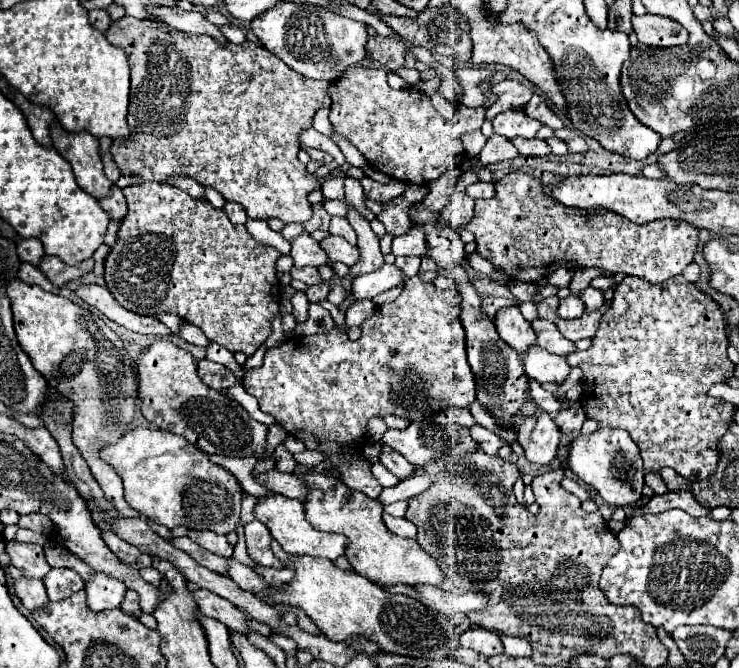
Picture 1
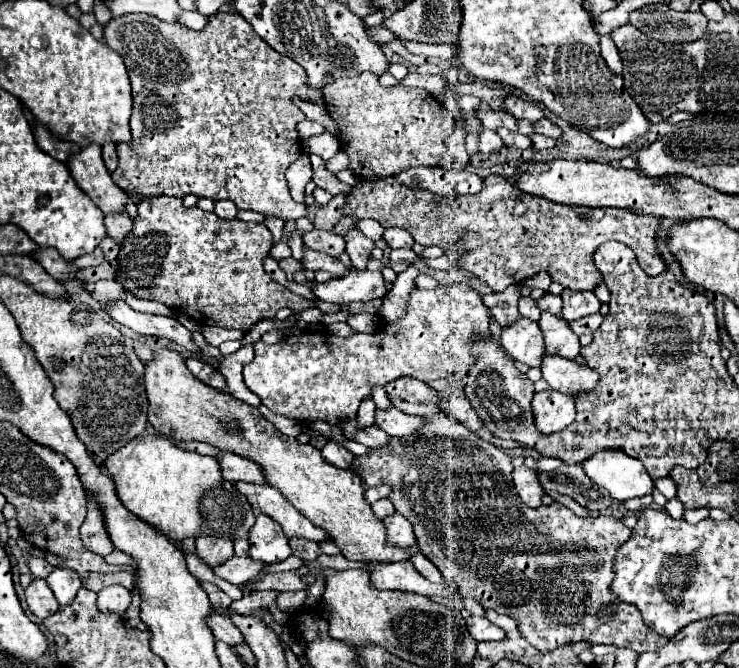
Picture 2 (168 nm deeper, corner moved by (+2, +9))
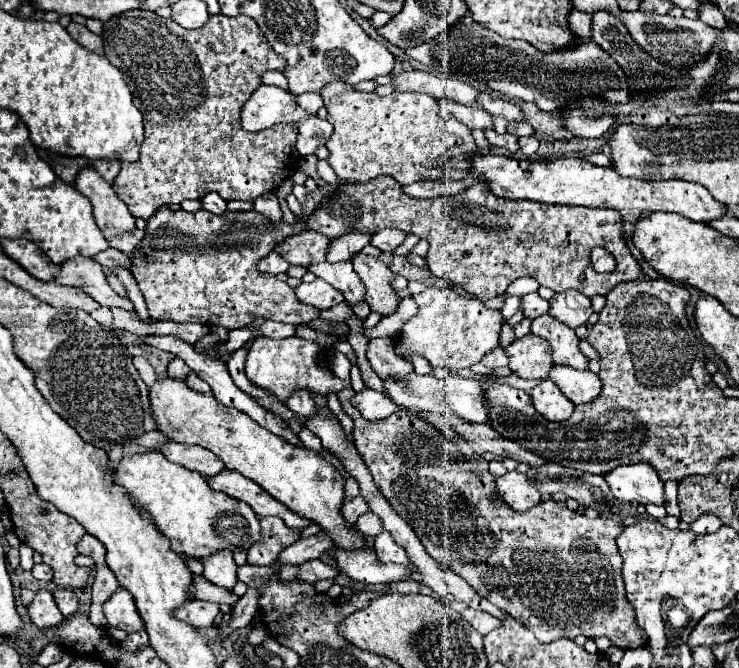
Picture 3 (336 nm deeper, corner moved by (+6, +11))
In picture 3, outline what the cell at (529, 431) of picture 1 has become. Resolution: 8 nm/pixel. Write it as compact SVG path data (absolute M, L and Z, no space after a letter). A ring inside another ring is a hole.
M551 379L541 381L533 391L531 399L535 409L547 419L547 421L565 421L573 415L575 405L555 387Z

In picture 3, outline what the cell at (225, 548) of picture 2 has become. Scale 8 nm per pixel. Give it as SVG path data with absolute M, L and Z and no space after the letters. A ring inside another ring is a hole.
M223 549L221 553L209 555L209 557L203 561L203 567L205 567L203 575L205 575L211 583L215 583L215 585L219 585L219 587L225 587L225 589L233 589L233 587L235 587L235 583L237 583L237 573L235 573L237 563L233 561L231 551Z

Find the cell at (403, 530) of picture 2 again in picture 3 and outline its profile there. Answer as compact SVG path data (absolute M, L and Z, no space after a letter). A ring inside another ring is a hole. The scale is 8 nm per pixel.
M387 531L379 533L373 539L373 549L375 549L375 555L379 557L379 561L391 561L391 563L399 563L399 565L409 567L407 553L391 539L391 533L387 533Z

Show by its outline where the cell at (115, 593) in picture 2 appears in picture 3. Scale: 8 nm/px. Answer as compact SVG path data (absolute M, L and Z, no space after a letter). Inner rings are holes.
M121 587L103 605L103 611L105 611L105 617L107 617L111 627L123 629L127 633L135 633L135 631L141 631L145 627L143 619L139 617L139 611L137 611L137 607L133 603L131 593L127 593Z

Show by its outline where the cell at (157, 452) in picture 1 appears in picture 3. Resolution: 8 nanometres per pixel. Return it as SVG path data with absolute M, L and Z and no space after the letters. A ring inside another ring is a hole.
M157 451L123 457L115 467L115 483L125 487L153 517L157 529L171 541L171 549L179 555L203 559L221 549L247 551L261 537L259 519L247 503L213 491L201 473L171 463Z

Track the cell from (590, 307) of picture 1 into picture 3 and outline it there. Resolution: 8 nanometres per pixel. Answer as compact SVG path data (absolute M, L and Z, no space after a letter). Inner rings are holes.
M575 289L557 293L549 299L549 315L553 319L565 323L571 329L577 329L577 327L585 325L591 313L593 313L591 301Z

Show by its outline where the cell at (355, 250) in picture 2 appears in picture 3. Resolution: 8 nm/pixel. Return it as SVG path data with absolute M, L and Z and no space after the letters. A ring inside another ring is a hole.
M357 253L353 257L353 267L367 287L365 301L369 303L371 311L379 313L381 317L389 317L397 313L401 299L397 297L397 291L391 285L395 277L391 269L385 263L381 263L377 257L367 257L363 253Z

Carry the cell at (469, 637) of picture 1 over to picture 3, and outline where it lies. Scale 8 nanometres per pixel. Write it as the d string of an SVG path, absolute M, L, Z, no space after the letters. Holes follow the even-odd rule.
M463 609L461 615L463 615L463 619L465 619L467 623L471 623L473 629L477 629L481 635L487 635L489 631L493 631L493 629L497 629L497 627L501 625L501 621L499 621L497 617L485 613L485 611L477 611L477 609Z

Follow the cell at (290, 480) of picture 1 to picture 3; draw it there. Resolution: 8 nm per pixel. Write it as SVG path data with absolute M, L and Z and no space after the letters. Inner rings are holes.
M165 441L159 449L159 453L163 453L171 463L179 463L191 471L197 471L205 477L217 475L219 471L225 469L225 465L205 447L199 445L185 445L185 443L173 443L173 441Z

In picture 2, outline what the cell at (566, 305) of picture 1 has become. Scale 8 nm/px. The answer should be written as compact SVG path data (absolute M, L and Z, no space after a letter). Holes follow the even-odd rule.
M545 293L541 299L537 299L537 305L541 307L541 311L549 311L553 315L561 315L563 311L561 295L553 295L553 293Z

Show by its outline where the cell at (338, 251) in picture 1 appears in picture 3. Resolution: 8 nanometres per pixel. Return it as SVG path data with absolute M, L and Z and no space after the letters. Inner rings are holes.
M303 231L287 237L277 253L289 263L299 267L309 267L313 263L325 261L325 251L329 247L329 239L317 231Z

